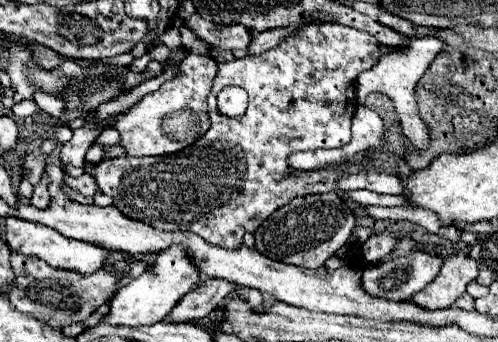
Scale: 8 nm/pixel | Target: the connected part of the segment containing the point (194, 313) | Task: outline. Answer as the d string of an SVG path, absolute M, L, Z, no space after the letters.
M206 278L206 282L194 290L190 290L170 312L170 322L192 322L202 320L208 316L232 290L236 290L236 284L230 284L226 280Z

